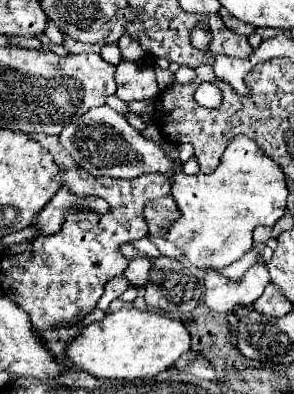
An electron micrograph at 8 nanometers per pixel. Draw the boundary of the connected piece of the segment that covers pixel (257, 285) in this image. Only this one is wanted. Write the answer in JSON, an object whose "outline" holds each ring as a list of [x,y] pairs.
{"outline":[[[256,263],[240,281],[230,281],[214,271],[204,277],[204,301],[210,309],[230,313],[236,305],[252,305],[270,283],[264,263]]]}

